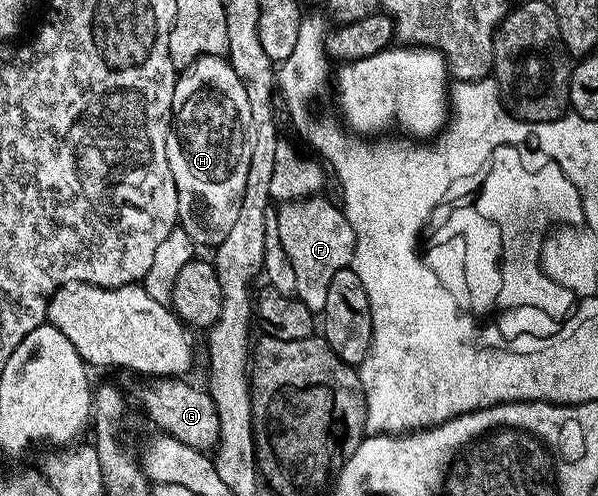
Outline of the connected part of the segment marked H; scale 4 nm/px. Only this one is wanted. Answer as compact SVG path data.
M201 56L178 75L173 95L173 123L169 125L167 158L175 178L179 198L180 227L198 245L217 246L231 231L239 215L240 203L247 186L248 167L251 166L253 138L251 135L250 103L243 83L235 74L228 59L220 56Z

